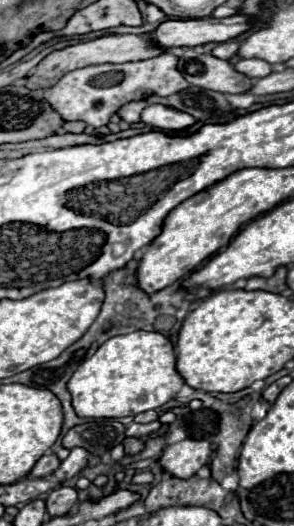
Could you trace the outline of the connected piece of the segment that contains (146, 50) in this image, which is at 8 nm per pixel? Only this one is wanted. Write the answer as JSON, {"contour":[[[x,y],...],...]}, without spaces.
{"contour":[[[109,34],[109,36],[101,36],[89,42],[81,42],[75,46],[67,46],[63,50],[51,52],[35,70],[35,74],[31,74],[27,78],[27,88],[31,90],[47,90],[51,86],[55,86],[67,72],[79,70],[79,68],[87,68],[87,66],[95,66],[95,64],[107,64],[107,62],[135,62],[135,60],[145,60],[145,58],[153,58],[163,54],[165,50],[161,46],[157,46],[153,42],[151,36],[135,36],[135,34]]]}

